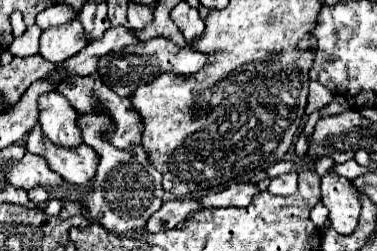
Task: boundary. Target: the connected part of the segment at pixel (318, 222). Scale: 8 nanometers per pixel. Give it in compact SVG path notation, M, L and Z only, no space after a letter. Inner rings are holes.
M320 202L310 212L310 218L319 229L324 227L326 220L328 219L328 210Z

